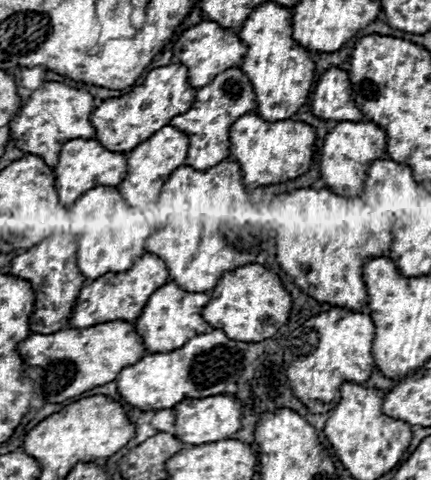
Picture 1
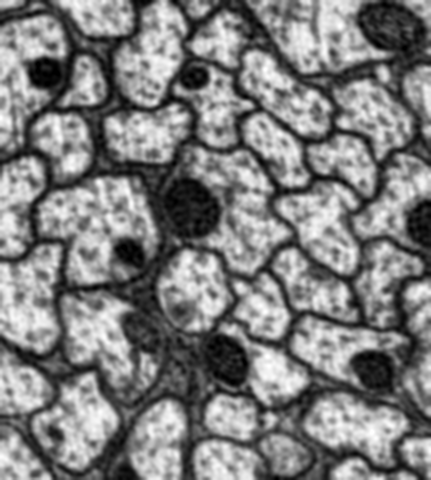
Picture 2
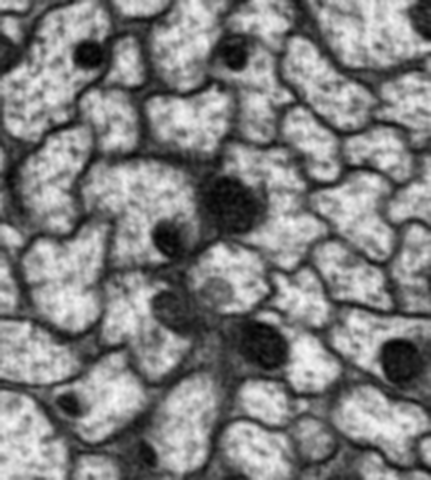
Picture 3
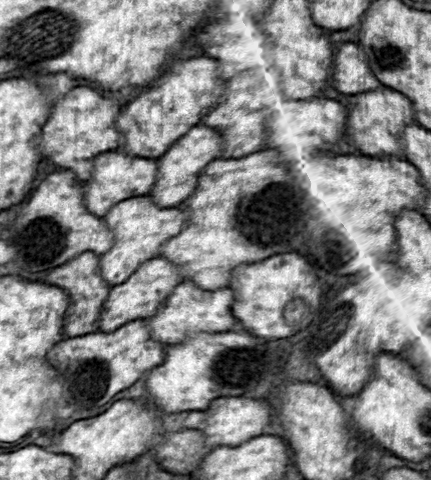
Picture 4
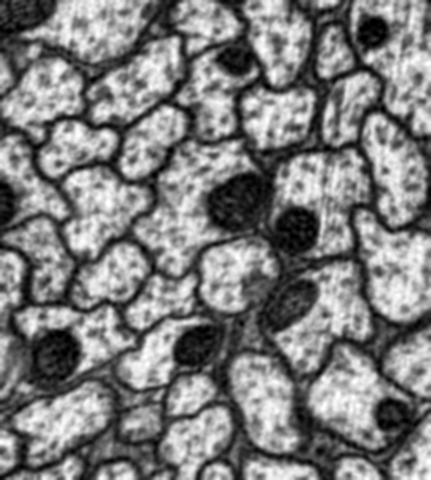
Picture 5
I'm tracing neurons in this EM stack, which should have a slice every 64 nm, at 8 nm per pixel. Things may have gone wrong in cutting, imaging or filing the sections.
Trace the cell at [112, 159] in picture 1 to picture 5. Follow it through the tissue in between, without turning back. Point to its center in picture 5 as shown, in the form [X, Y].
[73, 144]

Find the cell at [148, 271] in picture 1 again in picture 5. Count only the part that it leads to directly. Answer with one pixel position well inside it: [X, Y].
[115, 281]

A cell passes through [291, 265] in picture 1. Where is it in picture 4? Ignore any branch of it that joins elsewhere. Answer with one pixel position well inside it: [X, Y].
[350, 200]

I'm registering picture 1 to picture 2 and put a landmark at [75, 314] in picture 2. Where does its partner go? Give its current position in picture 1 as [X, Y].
[355, 332]

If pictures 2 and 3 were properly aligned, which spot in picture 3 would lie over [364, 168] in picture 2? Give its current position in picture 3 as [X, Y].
[392, 155]

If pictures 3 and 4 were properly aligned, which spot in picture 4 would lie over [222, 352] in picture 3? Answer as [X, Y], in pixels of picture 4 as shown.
[290, 371]

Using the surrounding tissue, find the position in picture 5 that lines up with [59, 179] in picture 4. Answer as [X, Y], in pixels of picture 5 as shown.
[15, 141]

